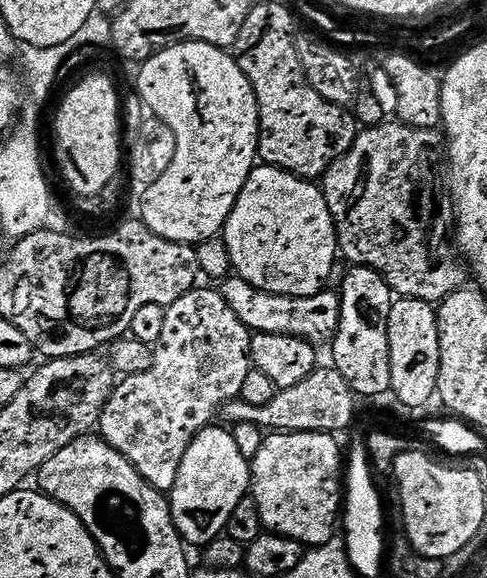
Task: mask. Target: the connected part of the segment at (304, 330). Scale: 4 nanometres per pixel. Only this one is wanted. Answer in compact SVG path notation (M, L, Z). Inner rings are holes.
M231 274L221 281L220 291L232 314L236 314L236 318L240 318L240 322L244 322L251 333L288 334L299 336L302 340L319 342L325 336L326 339L333 337L338 330L342 302L337 291L323 290L315 296L277 296L265 292L263 288L252 286L237 274Z

